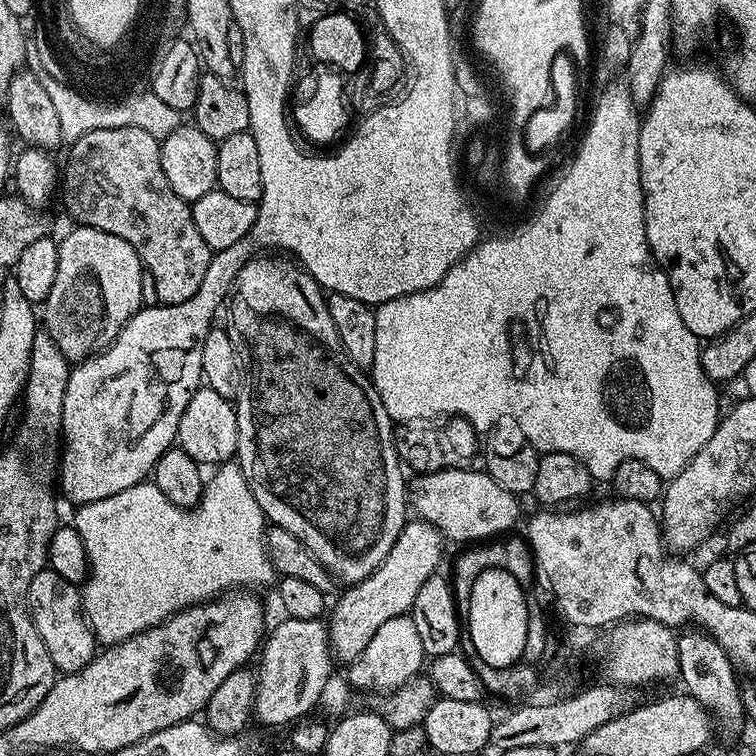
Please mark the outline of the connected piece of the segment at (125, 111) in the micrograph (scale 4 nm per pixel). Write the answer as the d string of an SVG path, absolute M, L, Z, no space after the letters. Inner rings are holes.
M35 46L25 51L24 62L27 71L35 72L42 86L46 86L46 95L51 99L54 110L58 114L58 122L62 125L65 141L77 140L82 134L90 134L90 130L122 126L134 126L138 130L146 130L146 134L154 134L156 140L162 141L170 134L174 134L174 130L178 130L182 122L181 112L166 106L166 102L162 102L162 98L158 98L158 94L154 94L151 90L144 90L137 96L128 96L125 100L118 101L116 105L99 104L98 101L91 100L93 98L91 95L69 86L63 79L52 77L46 69L40 67L39 50Z

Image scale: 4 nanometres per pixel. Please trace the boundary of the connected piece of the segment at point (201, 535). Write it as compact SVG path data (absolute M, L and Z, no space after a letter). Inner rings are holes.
M229 462L221 464L215 469L216 472L204 485L204 493L199 504L194 508L179 508L158 490L155 482L143 482L136 484L130 489L122 490L121 493L112 497L102 498L101 501L81 504L75 509L76 521L74 527L82 538L82 546L86 550L88 559L88 574L82 585L82 599L84 602L84 614L88 618L88 624L92 627L92 633L96 636L101 645L111 646L130 638L139 632L145 632L148 628L158 626L163 620L168 620L171 616L183 610L192 608L196 604L205 604L207 600L214 600L218 596L223 596L225 592L233 590L260 590L263 584L271 585L274 580L274 569L268 560L268 548L264 545L264 534L266 531L266 517L264 511L258 506L246 478L240 472L239 464Z

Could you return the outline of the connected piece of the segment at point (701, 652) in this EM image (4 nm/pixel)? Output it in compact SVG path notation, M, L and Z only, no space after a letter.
M688 630L692 632L681 631L676 638L676 645L678 646L678 666L680 667L680 674L678 677L679 683L684 683L683 691L694 697L702 707L707 708L709 716L717 725L720 724L724 728L736 728L740 723L745 723L746 713L744 710L744 703L740 697L741 683L736 680L738 675L737 669L734 667L731 658L726 652L722 650L722 646L718 646L718 642L709 632L702 632L699 630Z

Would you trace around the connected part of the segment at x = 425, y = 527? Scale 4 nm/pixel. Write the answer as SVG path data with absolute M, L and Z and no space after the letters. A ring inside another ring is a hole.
M419 518L409 519L407 523L405 523L404 529L398 534L398 542L394 542L394 546L390 550L390 554L382 562L382 566L378 566L378 570L374 570L374 574L370 574L367 578L365 578L365 580L360 581L359 584L353 584L343 589L345 591L344 597L342 597L341 600L333 606L333 608L331 605L330 615L326 620L330 651L337 661L344 660L343 662L351 662L356 660L358 658L358 654L362 654L362 650L366 650L366 642L370 642L370 638L374 638L374 630L378 630L378 626L382 626L382 622L390 622L390 618L411 613L414 598L418 598L418 590L422 590L422 582L426 582L426 578L437 575L439 568L436 567L439 566L440 559L444 556L444 544L446 545L445 537L440 535L440 532L434 527L434 525L428 524Z

